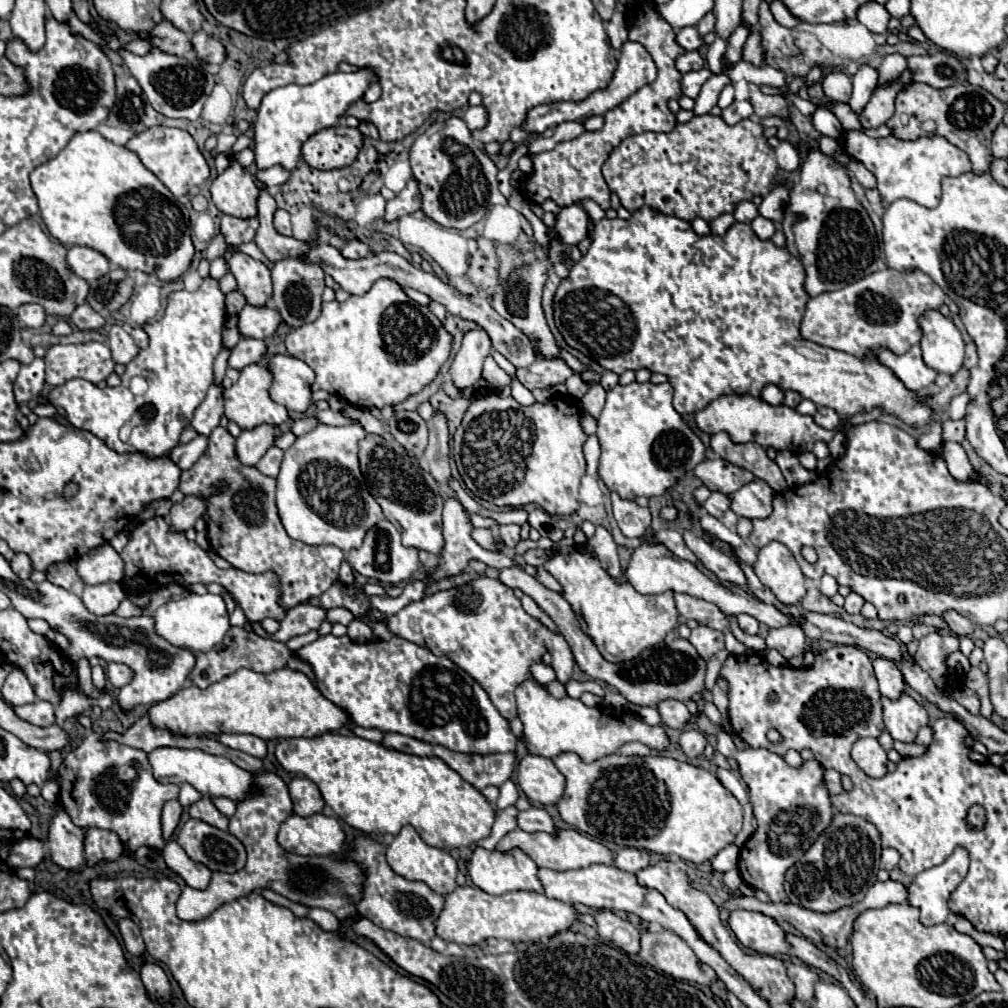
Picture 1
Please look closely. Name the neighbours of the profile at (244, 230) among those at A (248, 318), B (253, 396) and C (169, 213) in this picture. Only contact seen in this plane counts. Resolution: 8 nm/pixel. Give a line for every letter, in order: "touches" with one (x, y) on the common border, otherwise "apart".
A: apart
B: apart
C: apart

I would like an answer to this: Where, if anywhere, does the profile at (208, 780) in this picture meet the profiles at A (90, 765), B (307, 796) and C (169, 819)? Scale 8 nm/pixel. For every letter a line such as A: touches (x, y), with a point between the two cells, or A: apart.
A: touches (153, 774)
B: apart
C: apart

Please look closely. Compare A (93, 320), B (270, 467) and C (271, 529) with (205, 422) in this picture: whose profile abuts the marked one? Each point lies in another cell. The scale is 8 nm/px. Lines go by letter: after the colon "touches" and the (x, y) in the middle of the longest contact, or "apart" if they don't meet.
A: apart
B: apart
C: touches (213, 429)

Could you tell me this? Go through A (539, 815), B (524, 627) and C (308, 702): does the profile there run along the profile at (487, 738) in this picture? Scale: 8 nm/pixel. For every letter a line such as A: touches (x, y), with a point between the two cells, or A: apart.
A: apart
B: touches (459, 667)
C: touches (332, 701)

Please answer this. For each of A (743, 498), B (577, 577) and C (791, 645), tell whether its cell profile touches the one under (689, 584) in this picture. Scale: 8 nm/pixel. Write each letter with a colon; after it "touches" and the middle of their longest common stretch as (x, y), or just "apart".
A: apart
B: touches (647, 594)
C: touches (785, 625)

